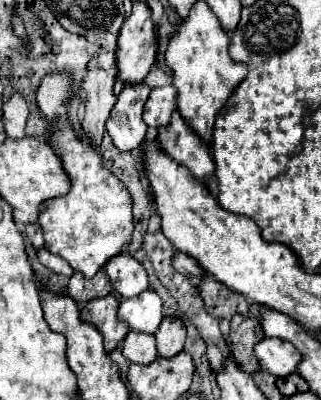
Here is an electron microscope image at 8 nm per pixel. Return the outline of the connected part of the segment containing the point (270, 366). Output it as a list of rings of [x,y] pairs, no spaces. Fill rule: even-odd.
[[[263,339],[255,345],[255,355],[263,369],[277,377],[287,377],[297,371],[297,365],[301,363],[301,353],[283,339]]]

